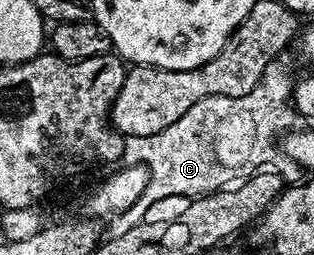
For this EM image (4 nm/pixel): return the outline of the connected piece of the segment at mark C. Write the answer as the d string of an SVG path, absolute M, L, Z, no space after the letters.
M283 61L266 64L266 72L246 96L206 96L194 108L174 120L170 128L154 132L154 136L124 139L123 161L148 169L148 183L138 200L123 214L115 215L107 237L123 236L134 224L145 221L148 209L167 198L191 200L215 190L225 189L261 170L271 167L278 158L278 139L293 125L294 110L290 99L294 78L288 75Z

